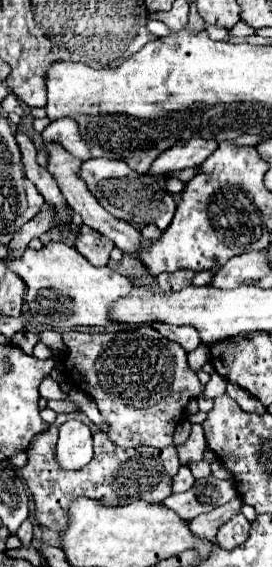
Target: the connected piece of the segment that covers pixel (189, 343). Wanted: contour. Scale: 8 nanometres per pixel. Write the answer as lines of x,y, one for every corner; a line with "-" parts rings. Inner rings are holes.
165,325
165,327
157,327
157,331
163,333
163,337
179,343
187,353
195,351
203,341
199,337
199,331
195,327
183,325
183,327
175,327
175,325

